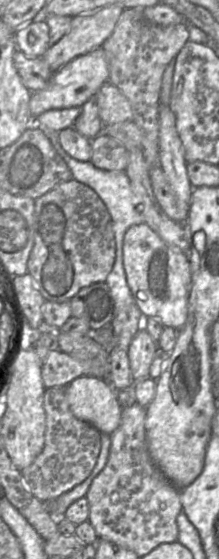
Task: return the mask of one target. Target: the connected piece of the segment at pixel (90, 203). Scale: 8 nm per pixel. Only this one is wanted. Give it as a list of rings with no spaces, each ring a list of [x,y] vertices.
[[[72,179],[34,200],[34,246],[27,271],[46,301],[70,301],[82,288],[105,282],[115,253],[111,216],[87,185]]]

